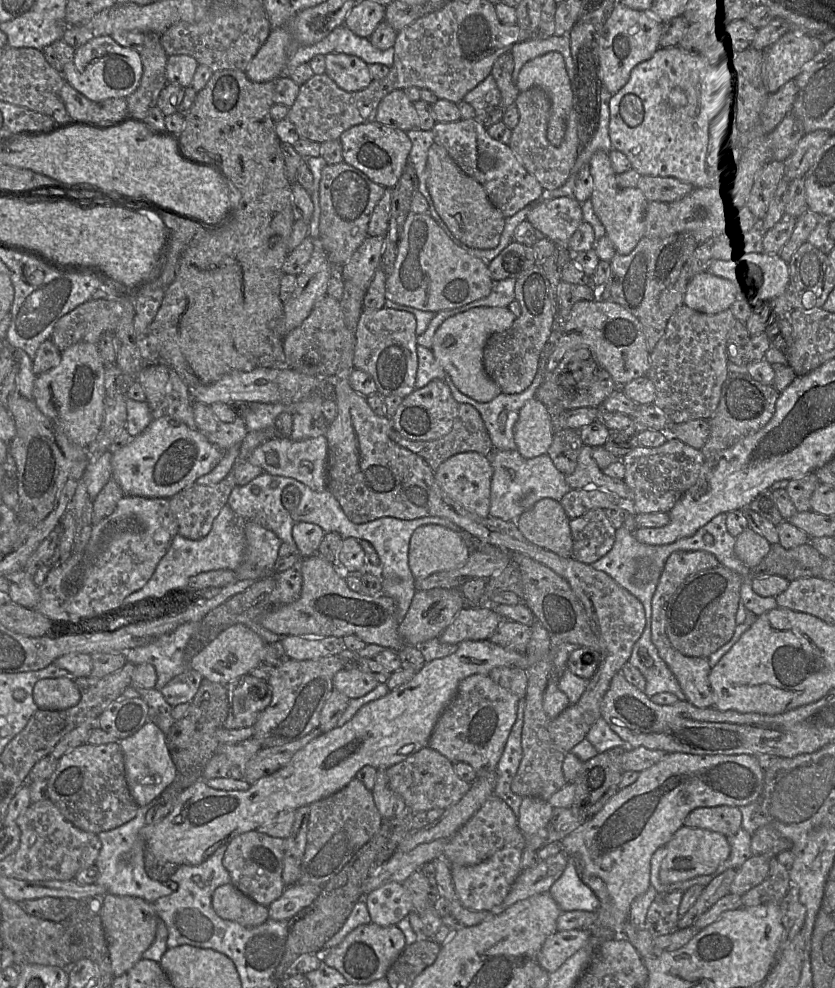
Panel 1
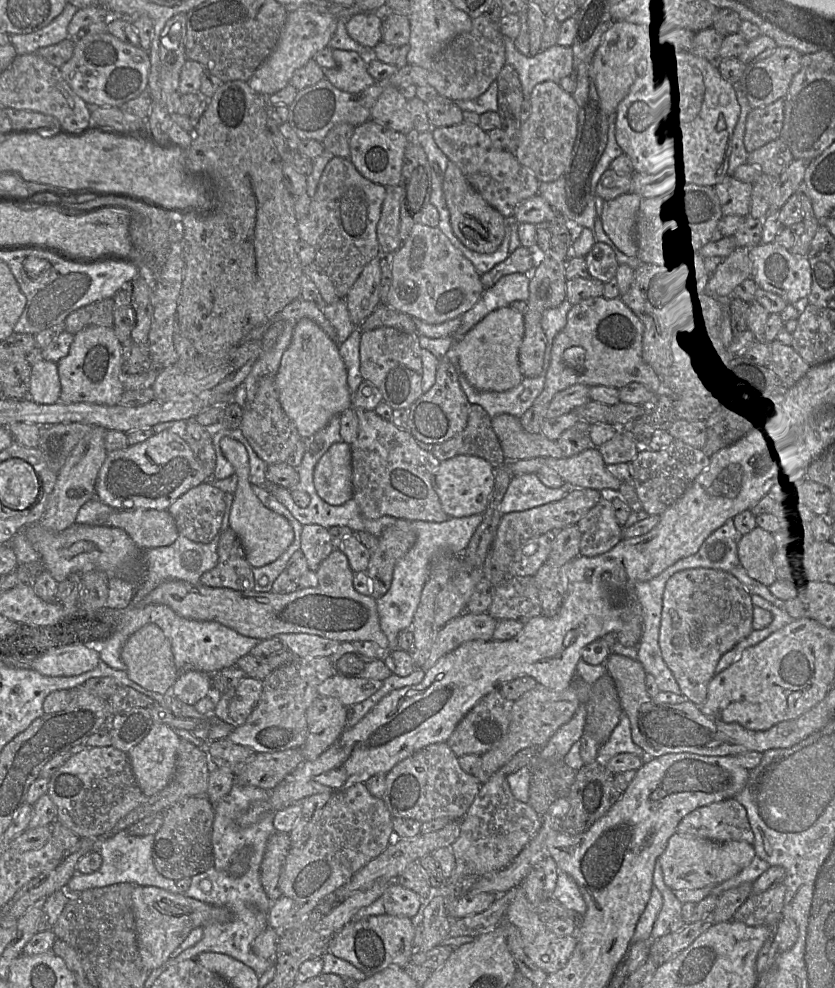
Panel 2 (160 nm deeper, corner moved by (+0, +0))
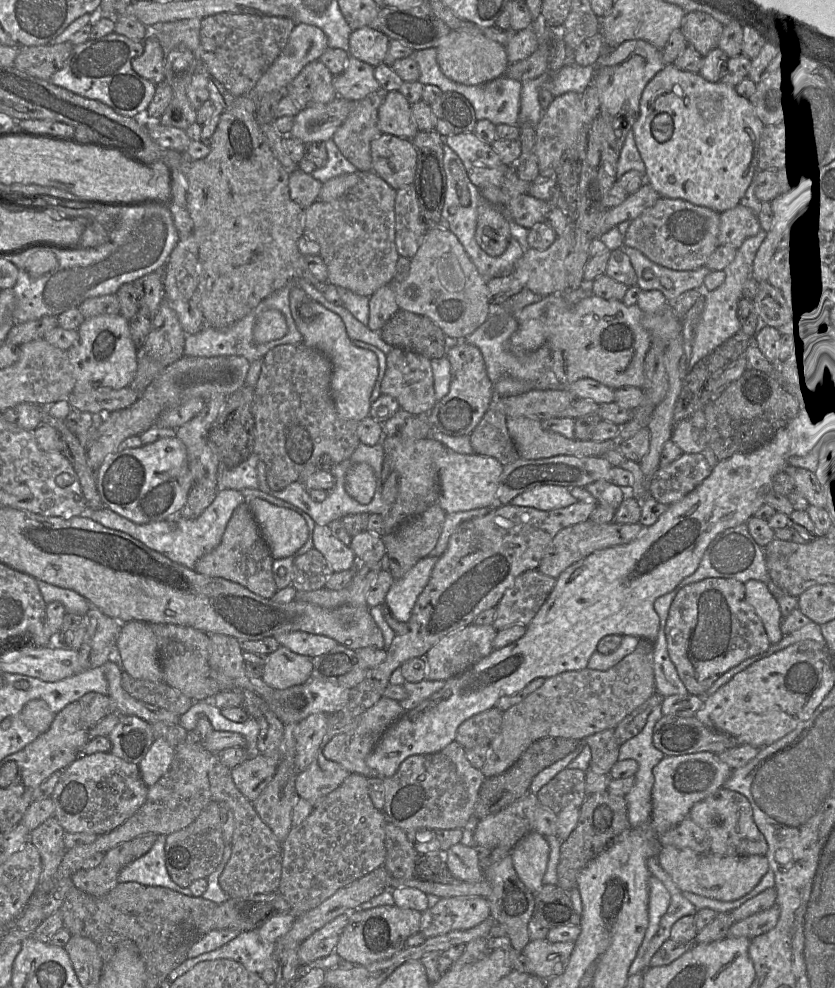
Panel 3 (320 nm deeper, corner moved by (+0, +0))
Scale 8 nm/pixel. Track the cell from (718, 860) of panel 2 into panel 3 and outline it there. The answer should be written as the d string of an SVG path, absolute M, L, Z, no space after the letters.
M661 846L656 859L682 892L692 892L720 901L733 901L743 897L754 889L769 870L766 856L697 854L690 849L681 849L674 846Z

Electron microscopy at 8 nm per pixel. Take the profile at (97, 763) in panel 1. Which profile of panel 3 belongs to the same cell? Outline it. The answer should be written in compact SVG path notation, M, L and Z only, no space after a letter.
M111 752L81 754L60 774L51 798L54 816L65 832L102 835L122 825L146 801L148 787L144 784L138 765L127 762Z

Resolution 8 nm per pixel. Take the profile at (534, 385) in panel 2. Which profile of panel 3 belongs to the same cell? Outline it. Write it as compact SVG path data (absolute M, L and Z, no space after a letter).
M490 313L483 324L461 340L476 346L481 351L496 397L515 396L531 390L545 390L555 386L552 380L552 357L547 345L521 357L515 356L507 349L507 341L516 332L518 326L519 323L515 317L510 317L505 325Z

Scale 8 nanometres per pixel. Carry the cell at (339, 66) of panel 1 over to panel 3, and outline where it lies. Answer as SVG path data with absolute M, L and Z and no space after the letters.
M350 56L345 70L333 79L337 95L348 101L360 101L369 95L382 92L374 76L374 68Z

